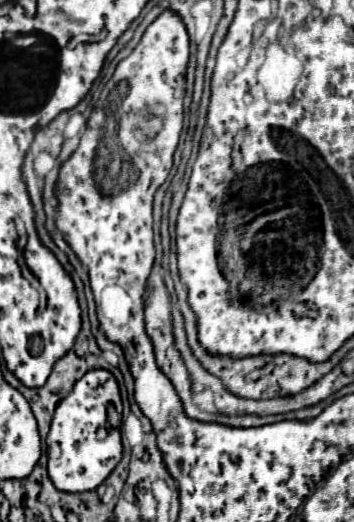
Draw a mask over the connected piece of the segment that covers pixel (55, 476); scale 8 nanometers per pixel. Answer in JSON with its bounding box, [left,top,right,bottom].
[46,369,123,493]

